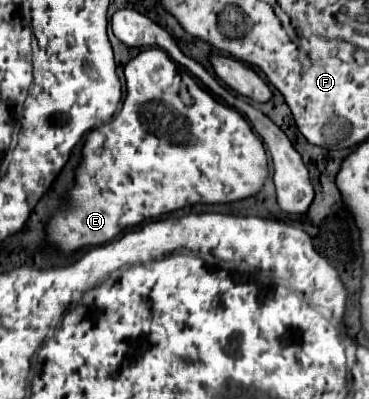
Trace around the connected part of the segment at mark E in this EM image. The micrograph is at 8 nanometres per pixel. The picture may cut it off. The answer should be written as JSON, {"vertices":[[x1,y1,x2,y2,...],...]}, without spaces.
{"vertices":[[146,49,142,53,138,53,132,61,128,61,128,65,124,67,124,77,126,77,126,97,122,103,122,109,108,121,98,125,96,129,92,129,85,139,82,149,82,163,76,169,74,189,70,191,70,205,66,209,60,209,50,225,48,225,48,241,54,243,62,253,70,255,72,251,84,247,84,245,100,245,106,243,110,239,114,239,122,229,126,227,134,227,146,219,170,213,170,211,178,211,186,205,194,205,194,203,230,203,230,201,238,201,238,199,246,199,254,193,260,191,266,175,268,175,268,165,266,165,266,151,262,141,252,133,252,127,248,125,248,121,236,111,228,111,228,105,216,101,208,91,204,91,196,79,192,75,188,75,184,69,180,69,164,51,160,49]]}

